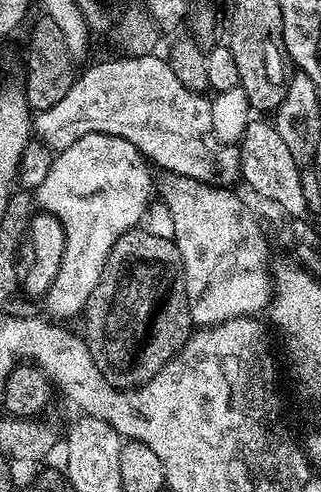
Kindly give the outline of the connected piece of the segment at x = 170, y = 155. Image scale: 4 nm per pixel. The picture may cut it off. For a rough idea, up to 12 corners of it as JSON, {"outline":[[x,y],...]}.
{"outline":[[153,52],[86,65],[32,133],[135,144],[170,173],[232,187],[238,147],[210,99]]}

